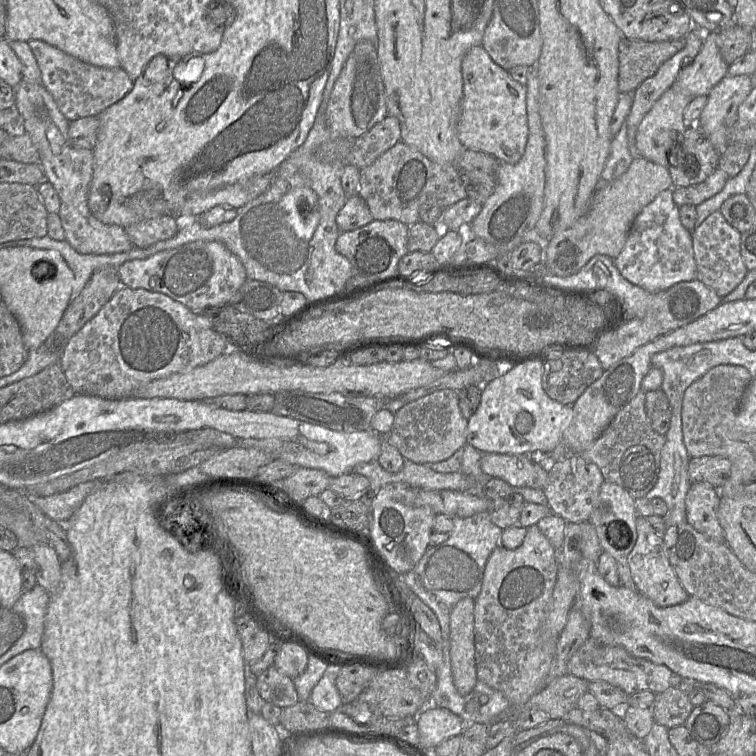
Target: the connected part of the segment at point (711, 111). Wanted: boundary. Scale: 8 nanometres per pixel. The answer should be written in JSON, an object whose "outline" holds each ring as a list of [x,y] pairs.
{"outline":[[[726,75],[708,93],[707,104],[697,127],[719,152],[729,144],[731,127],[737,122],[738,108],[753,87],[749,75]]]}

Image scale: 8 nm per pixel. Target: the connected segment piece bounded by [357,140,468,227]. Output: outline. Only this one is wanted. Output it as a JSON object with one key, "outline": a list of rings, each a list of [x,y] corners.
{"outline":[[[402,140],[384,152],[373,164],[360,170],[357,195],[365,202],[374,220],[396,220],[409,227],[420,221],[419,209],[425,202],[434,202],[445,209],[462,199],[468,198],[460,180],[460,172],[454,165],[435,163]]]}

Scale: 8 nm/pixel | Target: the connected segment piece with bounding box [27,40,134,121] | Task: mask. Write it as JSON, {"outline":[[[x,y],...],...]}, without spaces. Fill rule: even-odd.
{"outline":[[[41,40],[27,41],[41,71],[42,85],[52,95],[61,113],[69,120],[98,116],[133,88],[128,73],[120,68],[104,68],[83,62]]]}

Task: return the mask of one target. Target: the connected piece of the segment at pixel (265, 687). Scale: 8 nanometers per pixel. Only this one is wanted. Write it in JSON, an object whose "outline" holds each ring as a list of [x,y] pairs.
{"outline":[[[274,665],[256,677],[256,687],[265,702],[279,708],[293,706],[298,702],[292,679],[280,673]]]}

